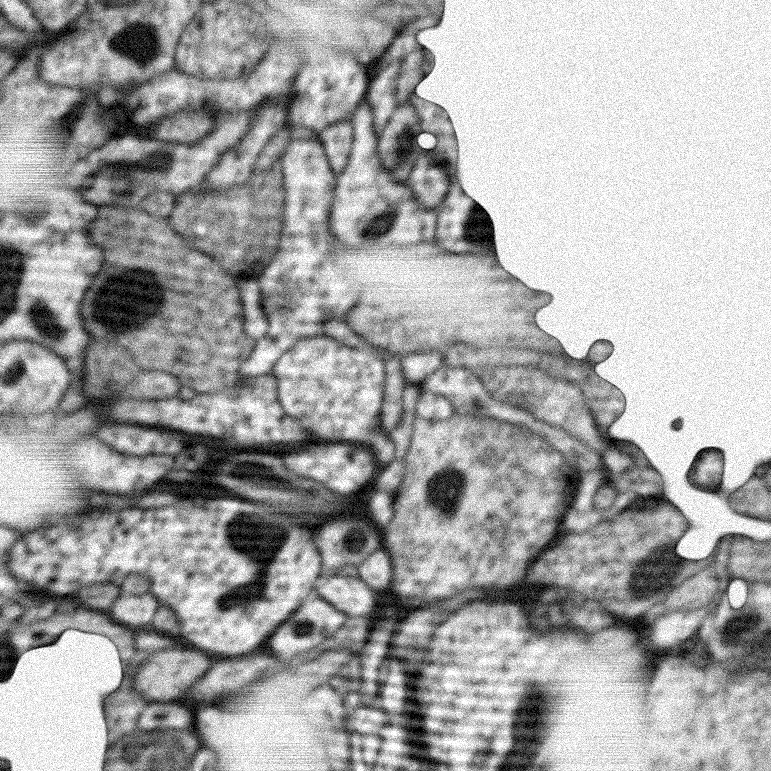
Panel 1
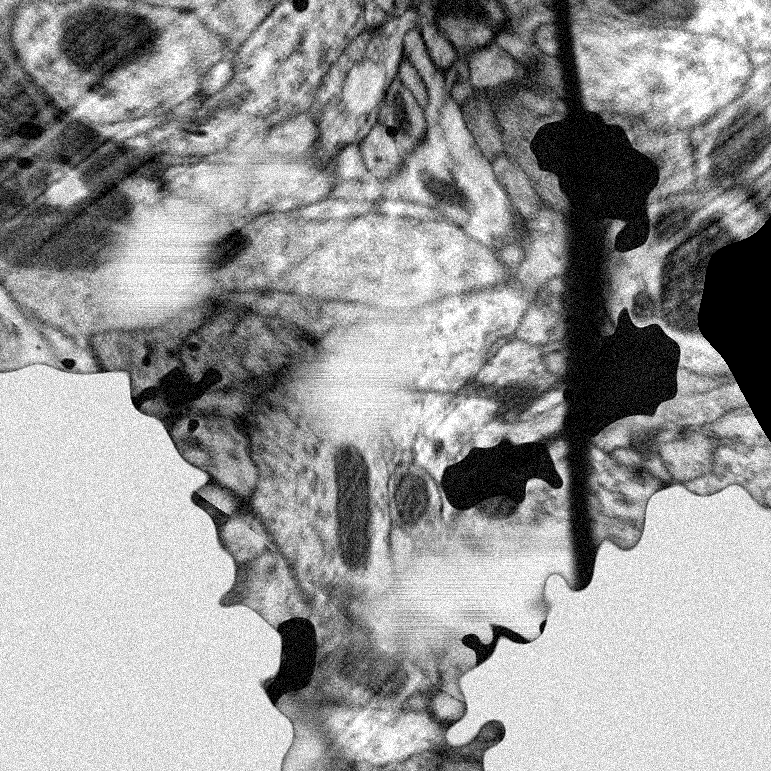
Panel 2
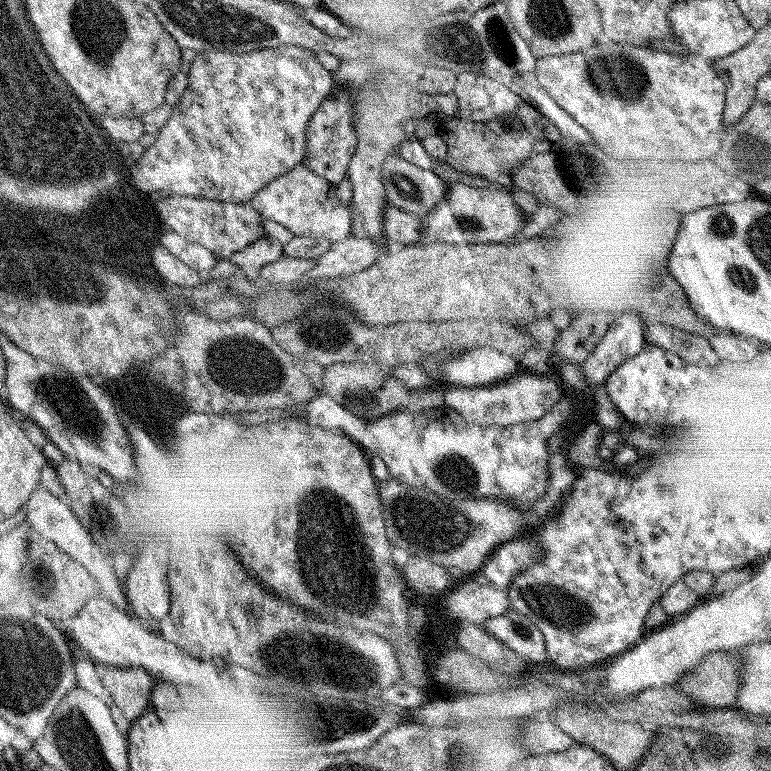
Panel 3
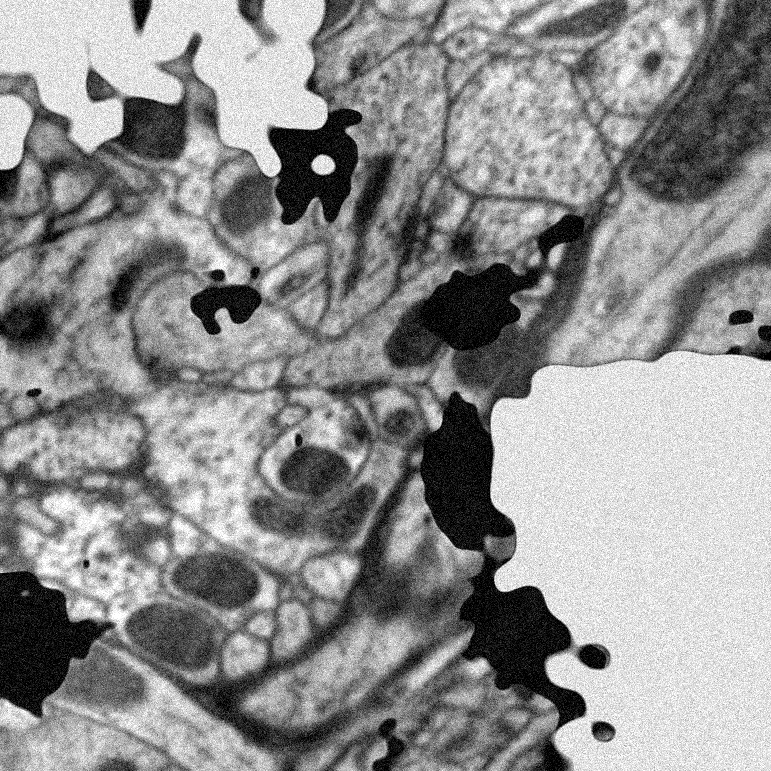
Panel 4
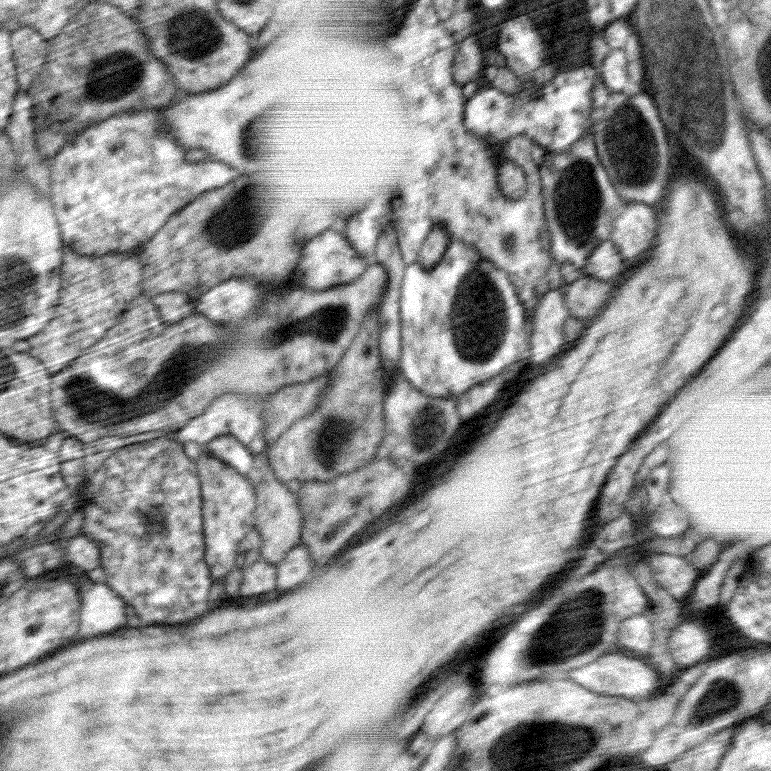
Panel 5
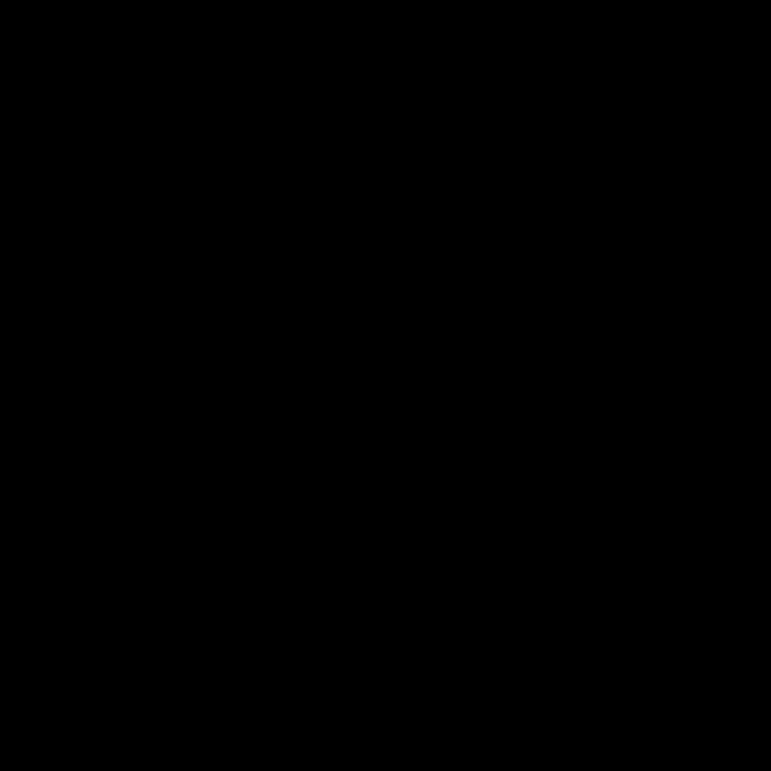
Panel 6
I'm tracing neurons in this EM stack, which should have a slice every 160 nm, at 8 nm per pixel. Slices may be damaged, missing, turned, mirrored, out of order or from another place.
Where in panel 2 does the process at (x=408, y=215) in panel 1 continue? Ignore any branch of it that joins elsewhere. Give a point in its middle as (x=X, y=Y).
(x=449, y=168)

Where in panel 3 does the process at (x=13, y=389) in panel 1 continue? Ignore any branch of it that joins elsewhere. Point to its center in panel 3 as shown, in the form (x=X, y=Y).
(x=730, y=348)

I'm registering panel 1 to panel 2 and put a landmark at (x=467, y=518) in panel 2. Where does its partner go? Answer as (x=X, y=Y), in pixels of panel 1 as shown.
(x=269, y=549)

